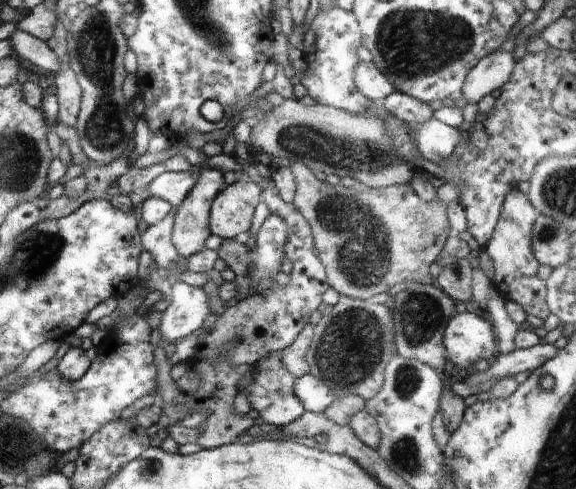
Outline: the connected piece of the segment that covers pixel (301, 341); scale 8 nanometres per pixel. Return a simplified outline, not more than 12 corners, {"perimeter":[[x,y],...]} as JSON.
{"perimeter":[[309,323],[282,350],[285,369],[296,378],[309,371],[306,360],[314,325]]}

